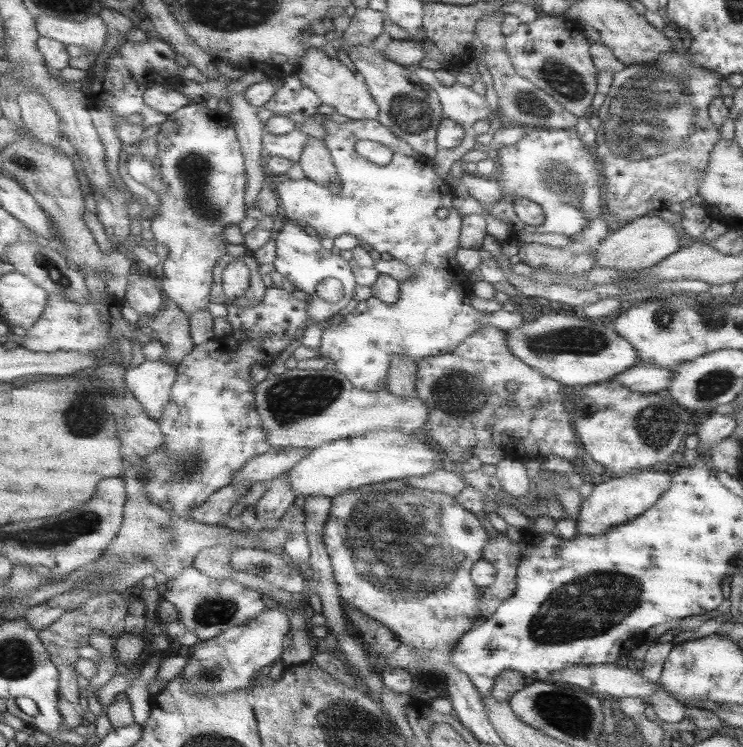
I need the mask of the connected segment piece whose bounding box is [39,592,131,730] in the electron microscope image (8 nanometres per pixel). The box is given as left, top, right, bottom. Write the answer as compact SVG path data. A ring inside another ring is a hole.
M97 592L93 598L89 598L81 608L77 610L67 610L63 614L63 618L59 618L55 624L47 626L45 630L39 632L39 636L43 638L43 644L47 646L47 652L51 656L51 660L55 662L55 666L61 672L61 716L65 720L65 726L69 730L75 730L77 726L81 726L83 716L87 714L81 706L81 694L83 688L79 686L79 674L75 670L77 662L79 662L79 650L83 646L91 646L91 638L97 634L107 634L113 640L119 640L121 636L127 634L127 616L129 616L129 602L125 602L125 598L117 592L105 594L105 592Z

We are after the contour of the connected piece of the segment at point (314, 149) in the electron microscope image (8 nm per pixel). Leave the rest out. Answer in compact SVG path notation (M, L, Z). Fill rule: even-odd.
M315 136L309 138L309 144L305 146L299 164L303 166L307 180L329 186L335 192L339 190L339 178L337 178L337 170L335 170L337 166L333 162L331 150L325 140L315 138Z

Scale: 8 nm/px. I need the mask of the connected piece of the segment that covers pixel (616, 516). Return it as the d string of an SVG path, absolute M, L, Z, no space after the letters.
M631 472L625 478L599 478L589 498L585 498L579 516L579 536L601 536L617 526L629 524L643 516L659 498L671 488L671 476L667 472Z

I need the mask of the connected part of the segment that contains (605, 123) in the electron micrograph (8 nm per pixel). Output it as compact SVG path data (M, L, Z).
M673 46L661 54L659 64L627 64L625 70L615 74L611 92L603 108L597 112L601 118L601 128L595 156L605 172L603 178L607 180L607 212L621 228L645 218L647 212L653 214L695 196L695 180L703 168L707 168L713 144L719 142L717 130L709 118L709 106L715 98L723 98L719 92L723 80L725 78L721 74L681 58Z

